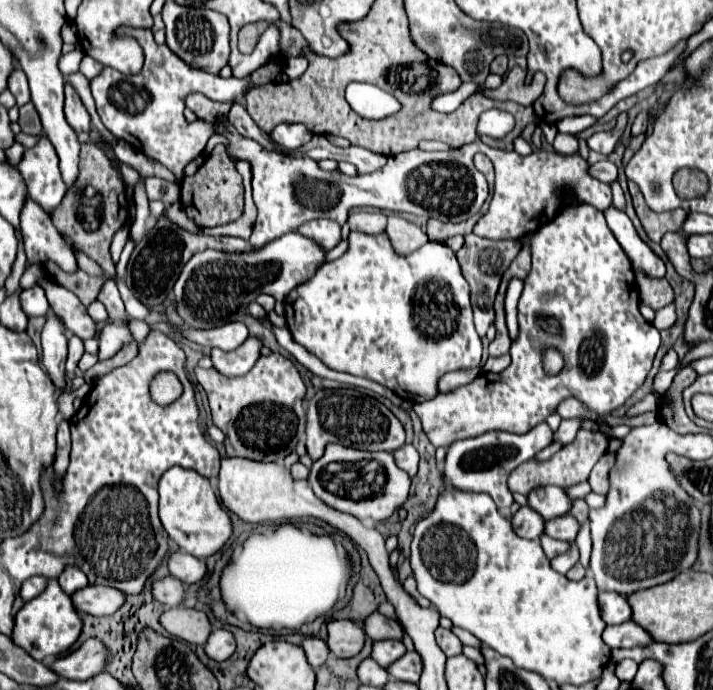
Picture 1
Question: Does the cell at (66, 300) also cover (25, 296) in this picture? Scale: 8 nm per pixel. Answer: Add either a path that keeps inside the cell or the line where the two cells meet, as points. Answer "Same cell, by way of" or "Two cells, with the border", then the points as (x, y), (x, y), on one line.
Two cells, with the border (37, 284), (43, 287), (44, 293), (46, 294), (46, 299), (48, 299), (48, 303), (50, 304), (50, 315)

